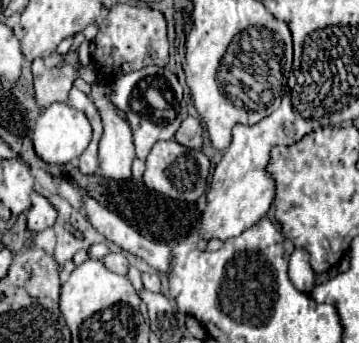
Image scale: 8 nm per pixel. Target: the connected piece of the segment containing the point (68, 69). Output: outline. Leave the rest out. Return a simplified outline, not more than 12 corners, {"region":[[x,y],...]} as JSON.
{"region":[[32,63],[36,103],[46,109],[68,101],[76,71],[64,63]]}

